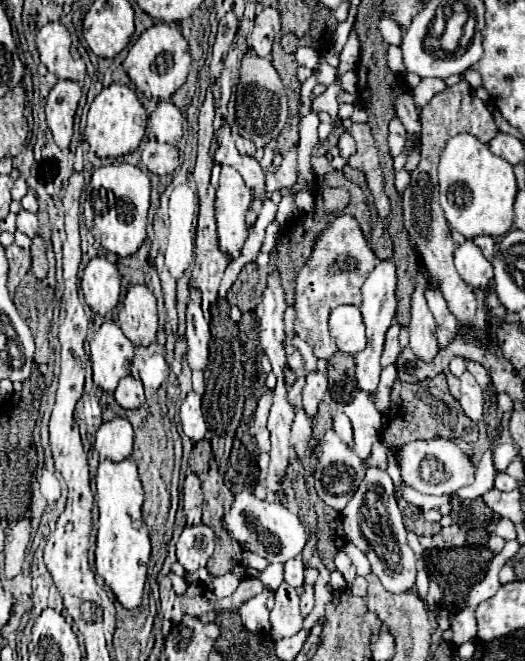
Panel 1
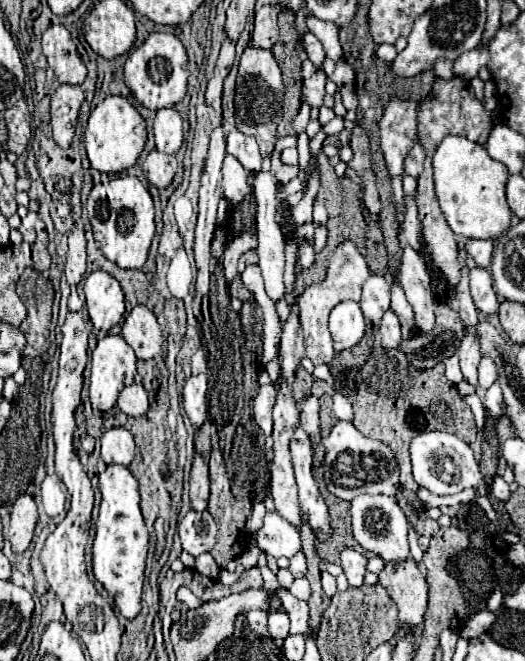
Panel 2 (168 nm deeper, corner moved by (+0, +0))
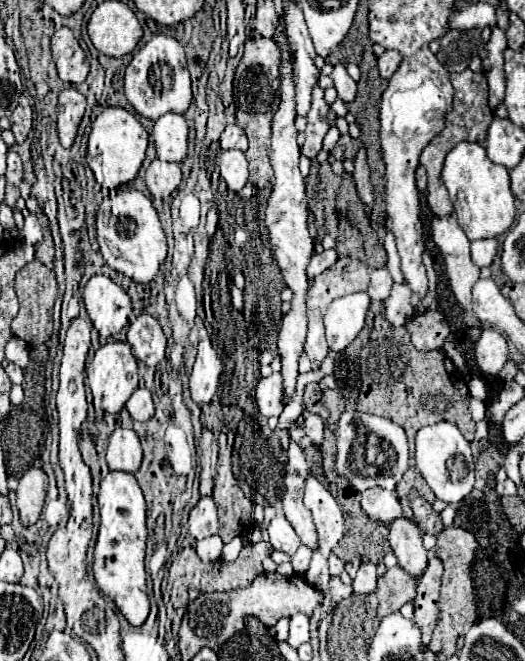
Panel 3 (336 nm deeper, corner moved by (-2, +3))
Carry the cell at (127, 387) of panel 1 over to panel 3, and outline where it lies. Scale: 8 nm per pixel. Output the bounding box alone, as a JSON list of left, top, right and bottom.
[125,387,155,421]

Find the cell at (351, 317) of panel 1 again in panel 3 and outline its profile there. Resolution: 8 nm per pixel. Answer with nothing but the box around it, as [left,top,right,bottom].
[325,293,369,351]

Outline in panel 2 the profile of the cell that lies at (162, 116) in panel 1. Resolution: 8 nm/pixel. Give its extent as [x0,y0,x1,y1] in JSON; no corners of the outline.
[153,108,183,154]

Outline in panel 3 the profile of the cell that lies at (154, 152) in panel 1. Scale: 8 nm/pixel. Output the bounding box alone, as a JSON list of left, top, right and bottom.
[145,159,181,199]

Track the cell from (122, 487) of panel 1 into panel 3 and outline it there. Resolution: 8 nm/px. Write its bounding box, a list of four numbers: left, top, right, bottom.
[93,471,149,625]

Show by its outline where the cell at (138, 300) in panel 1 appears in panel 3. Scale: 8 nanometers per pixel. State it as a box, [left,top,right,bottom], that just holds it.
[127,313,165,367]

